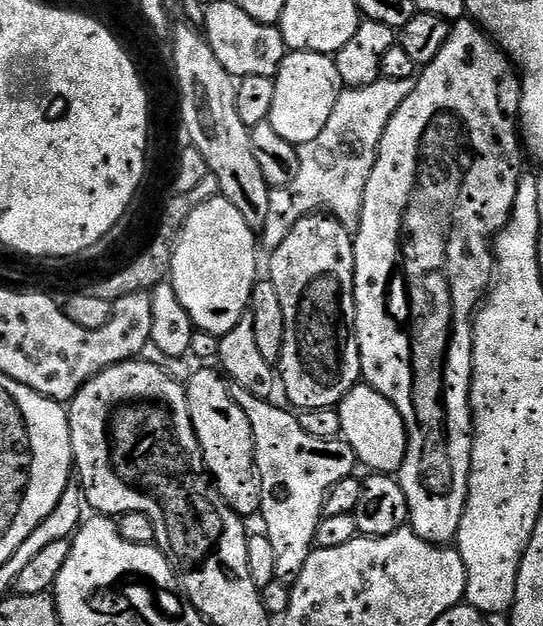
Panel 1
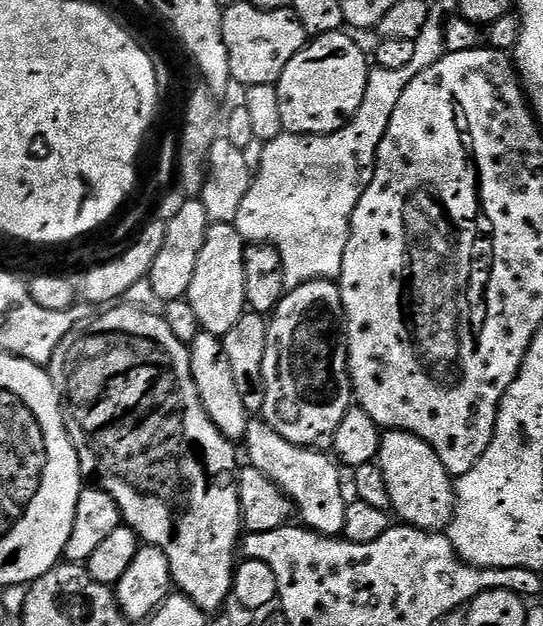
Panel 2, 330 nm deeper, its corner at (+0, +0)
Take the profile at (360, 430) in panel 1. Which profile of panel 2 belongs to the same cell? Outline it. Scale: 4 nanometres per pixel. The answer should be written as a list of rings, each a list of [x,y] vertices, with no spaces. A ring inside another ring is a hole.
[[[385,431],[380,437],[378,463],[382,478],[386,478],[386,490],[390,490],[391,511],[397,512],[407,527],[427,532],[447,529],[456,509],[456,486],[429,444],[409,432]]]

